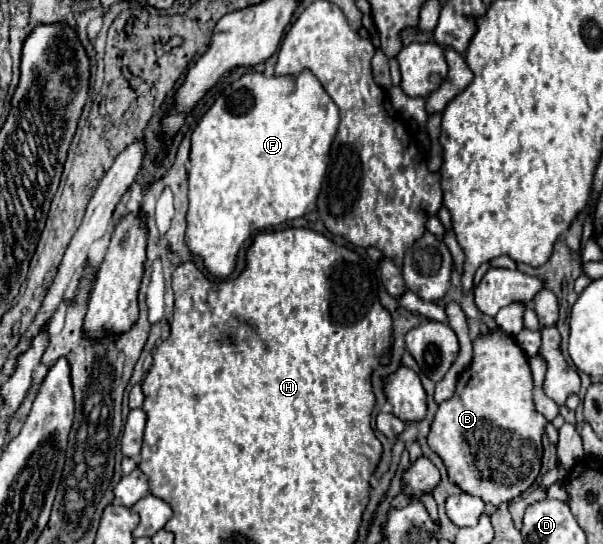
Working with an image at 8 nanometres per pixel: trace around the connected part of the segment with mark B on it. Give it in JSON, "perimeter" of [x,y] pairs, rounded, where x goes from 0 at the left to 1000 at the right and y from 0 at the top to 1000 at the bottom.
{"perimeter":[[[818,610],[784,625],[784,662],[761,688],[751,732],[728,743],[708,813],[738,849],[751,890],[808,926],[828,930],[831,923],[847,923],[887,886],[897,860],[897,794],[904,779],[904,765],[887,754],[881,676],[867,643],[837,610]]]}

